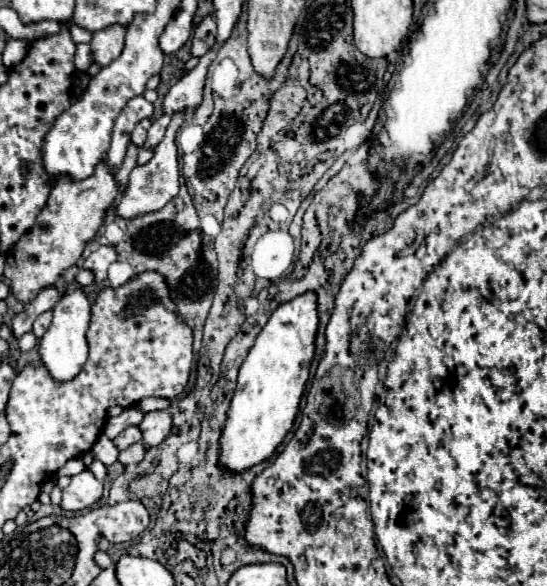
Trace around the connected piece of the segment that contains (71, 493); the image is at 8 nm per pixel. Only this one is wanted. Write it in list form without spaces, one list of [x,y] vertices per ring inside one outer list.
[[[88,469],[74,475],[70,485],[62,489],[60,507],[64,511],[82,511],[92,507],[102,497],[102,481],[98,481]]]

